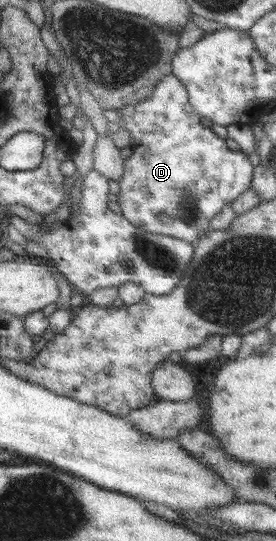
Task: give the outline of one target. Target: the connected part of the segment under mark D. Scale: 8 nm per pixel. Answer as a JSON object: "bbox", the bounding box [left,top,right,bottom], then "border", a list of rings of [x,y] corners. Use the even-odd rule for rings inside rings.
{"bbox":[117,74,254,243],"border":[[[175,74],[167,75],[157,83],[149,99],[141,103],[132,103],[117,111],[124,117],[124,123],[119,125],[121,129],[129,131],[132,137],[130,147],[133,150],[133,154],[123,165],[117,203],[121,206],[122,215],[135,227],[151,234],[161,234],[190,243],[207,232],[215,215],[251,188],[254,167],[249,156],[243,151],[231,150],[225,143],[226,139],[217,136],[210,127],[205,127],[199,122],[201,116],[190,104],[187,88]],[[163,215],[171,217],[173,222],[160,222]]]}

